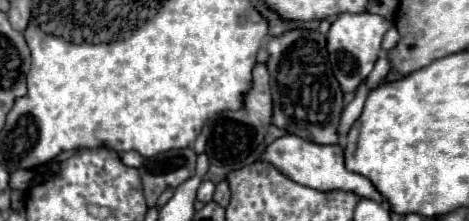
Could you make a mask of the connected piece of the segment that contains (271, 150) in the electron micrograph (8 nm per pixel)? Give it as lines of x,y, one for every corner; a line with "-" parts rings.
286,134
276,138
272,144
266,146
262,160
270,162
274,168
278,168
284,176
288,176
290,180
314,188
314,190
350,190
360,198
370,198
376,202
384,202
382,196
378,194
378,190
372,186
372,182
360,174
354,174
350,170
346,170
344,166
344,150
342,146
320,146
308,140
302,140
294,134

